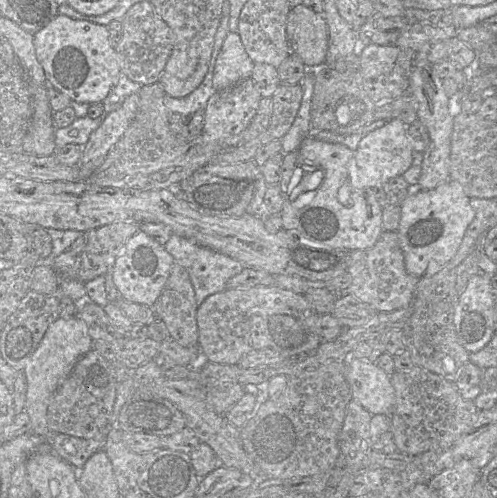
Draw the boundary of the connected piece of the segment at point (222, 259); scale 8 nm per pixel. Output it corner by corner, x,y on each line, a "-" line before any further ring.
176,234
171,235
164,248
173,257
174,261
188,272
198,305
208,296
226,290
228,281
244,269
244,265
238,260

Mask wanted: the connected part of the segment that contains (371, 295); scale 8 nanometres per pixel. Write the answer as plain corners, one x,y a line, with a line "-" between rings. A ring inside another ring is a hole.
383,230
371,248
350,252
347,271
351,276
348,293
370,305
378,313
410,307
419,282
418,277
406,270
398,231

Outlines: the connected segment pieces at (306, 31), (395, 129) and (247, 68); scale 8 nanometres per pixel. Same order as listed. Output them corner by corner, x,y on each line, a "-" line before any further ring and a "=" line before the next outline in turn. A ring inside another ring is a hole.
293,4
287,16
286,33
291,52
297,55
307,69
321,68
328,51
328,28
325,13
316,13
304,4
=
400,119
387,123
368,133
359,143
350,162
348,180
340,187
338,199
344,206
351,206
351,186
357,189
380,187
389,179
403,175
412,165
413,146
408,136
408,126
=
229,32
215,62
213,87
220,91
250,78
253,67
239,35

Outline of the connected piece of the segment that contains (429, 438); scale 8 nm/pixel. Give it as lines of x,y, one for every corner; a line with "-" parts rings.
418,365
395,371
391,382
395,392
392,432
398,451
411,456
444,451
472,430
479,410
473,401
461,396
454,382

